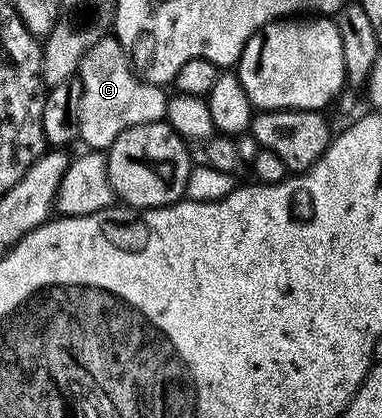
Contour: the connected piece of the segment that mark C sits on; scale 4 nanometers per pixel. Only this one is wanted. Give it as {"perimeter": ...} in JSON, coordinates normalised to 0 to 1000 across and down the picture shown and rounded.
{"perimeter":[[[296,81],[267,89],[204,160],[215,201],[209,234],[209,335],[236,359],[275,359],[314,318],[346,301],[408,297],[435,285],[437,222],[416,203],[369,191],[340,158],[340,136]]]}

